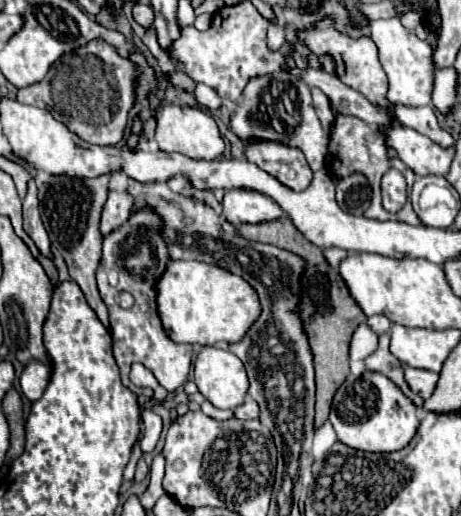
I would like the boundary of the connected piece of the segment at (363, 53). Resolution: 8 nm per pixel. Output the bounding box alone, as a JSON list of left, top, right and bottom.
[297,16,393,110]

